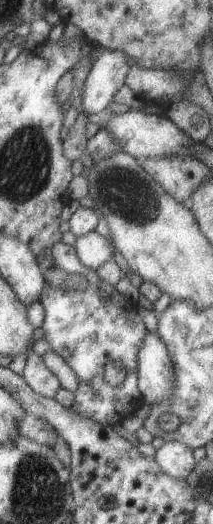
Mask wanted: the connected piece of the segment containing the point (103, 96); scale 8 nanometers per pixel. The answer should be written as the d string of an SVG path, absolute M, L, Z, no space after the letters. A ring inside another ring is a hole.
M104 50L91 64L81 91L76 95L81 109L89 115L107 111L129 67L129 59L121 51Z

